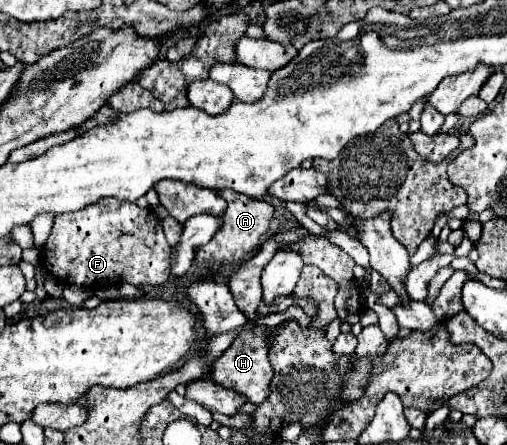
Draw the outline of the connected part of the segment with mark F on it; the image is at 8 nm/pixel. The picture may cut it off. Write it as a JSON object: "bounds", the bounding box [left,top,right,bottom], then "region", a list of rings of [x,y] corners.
{"bounds":[43,198,171,288],"region":[[[105,198],[105,202],[97,202],[97,206],[87,206],[85,210],[55,216],[51,234],[43,246],[43,266],[63,284],[77,284],[87,288],[111,288],[121,284],[159,286],[171,276],[171,250],[161,222],[151,208],[139,208],[133,202]]]}

